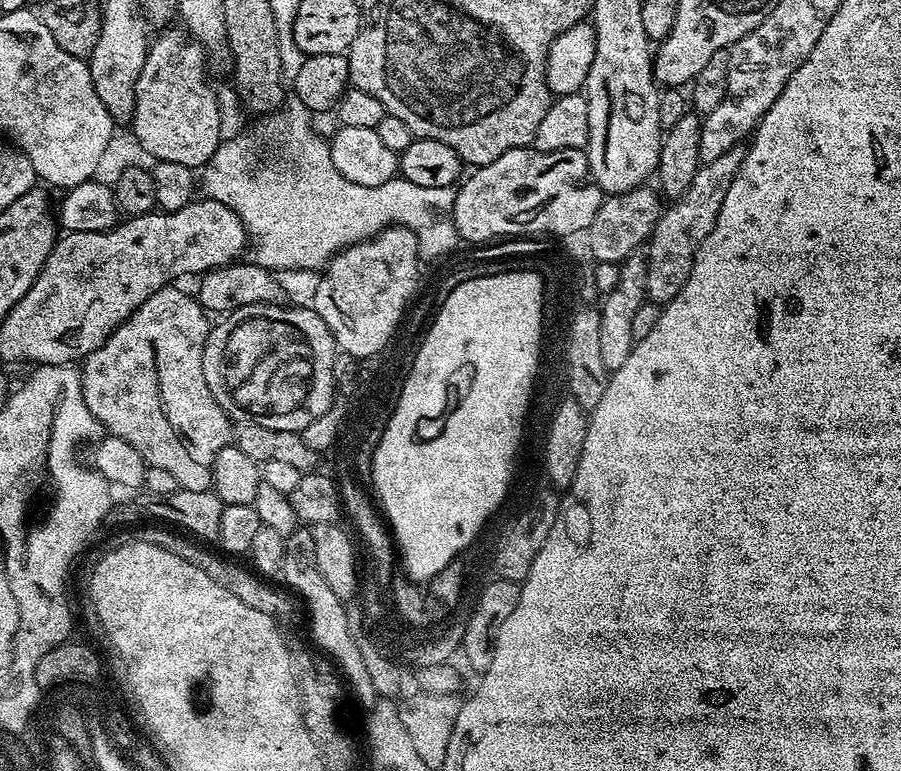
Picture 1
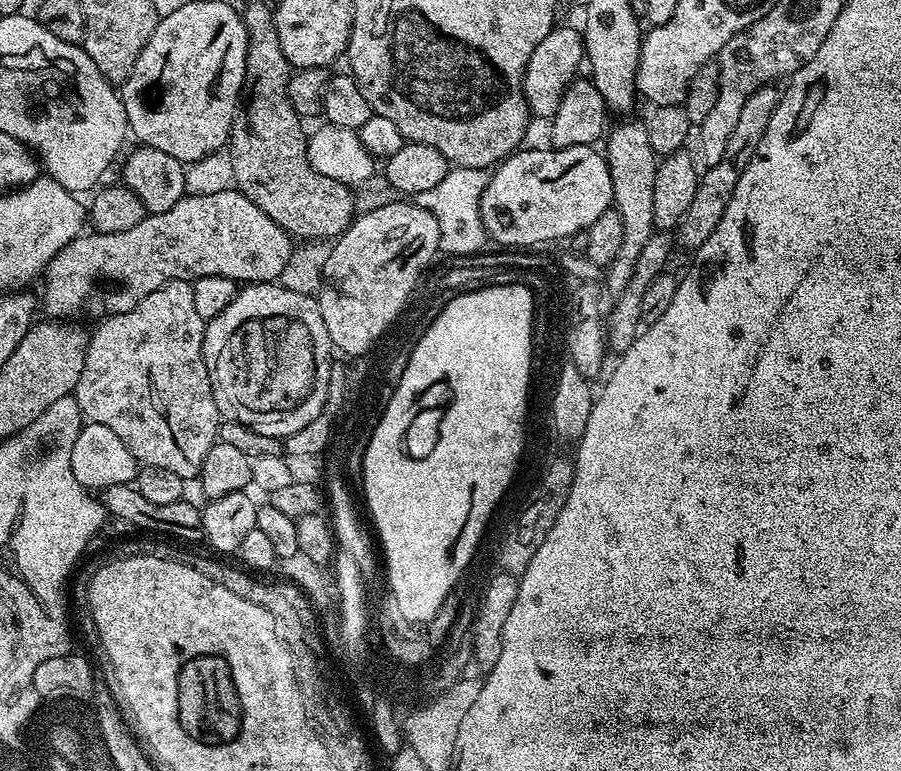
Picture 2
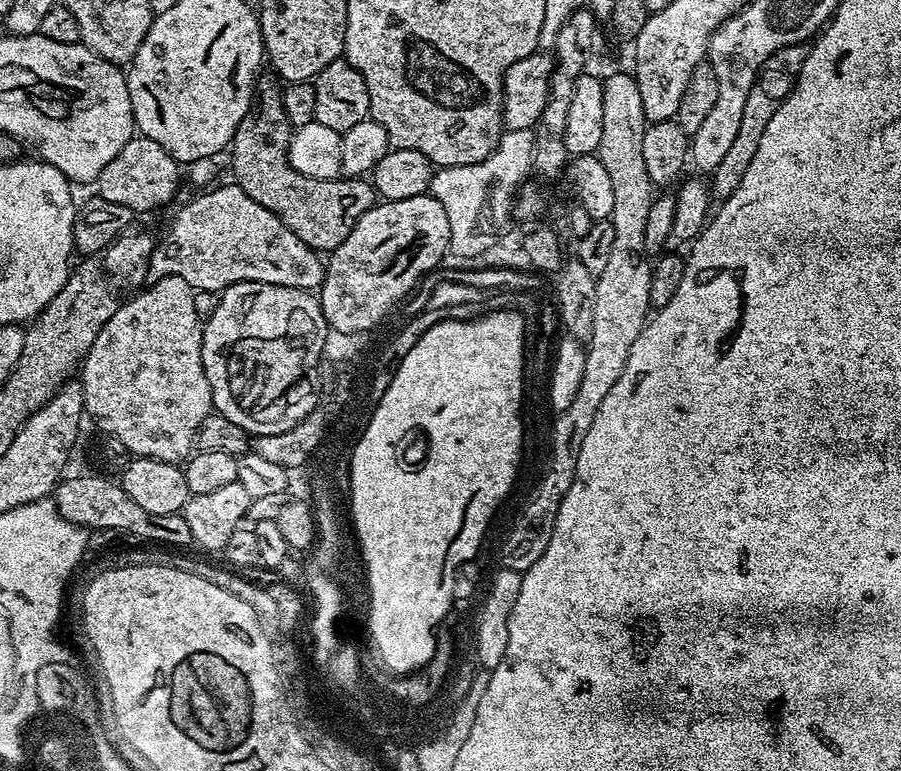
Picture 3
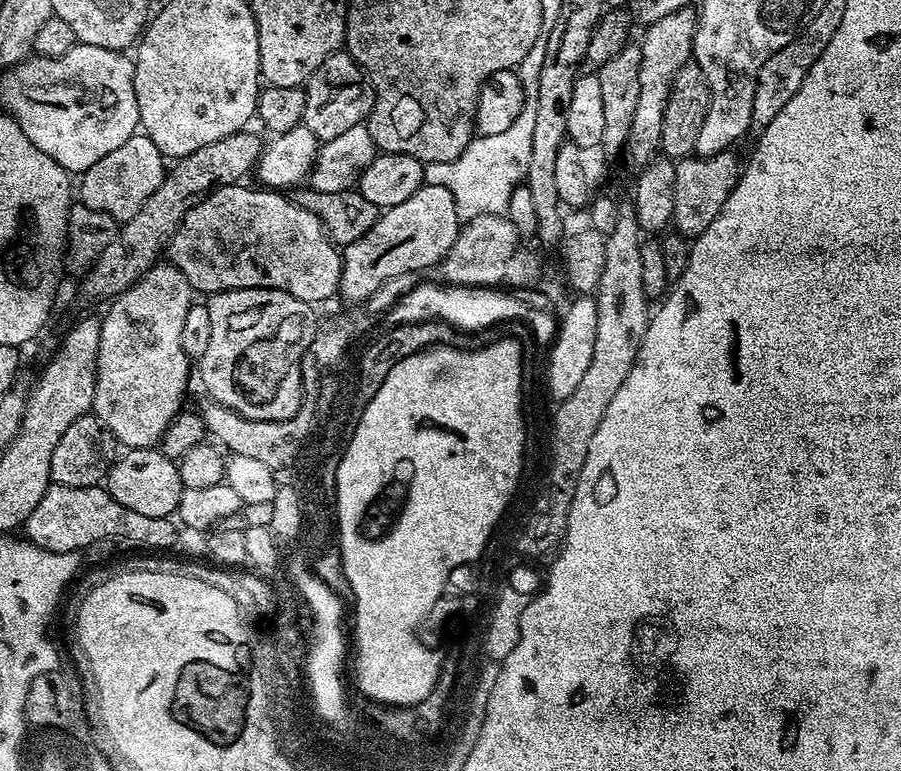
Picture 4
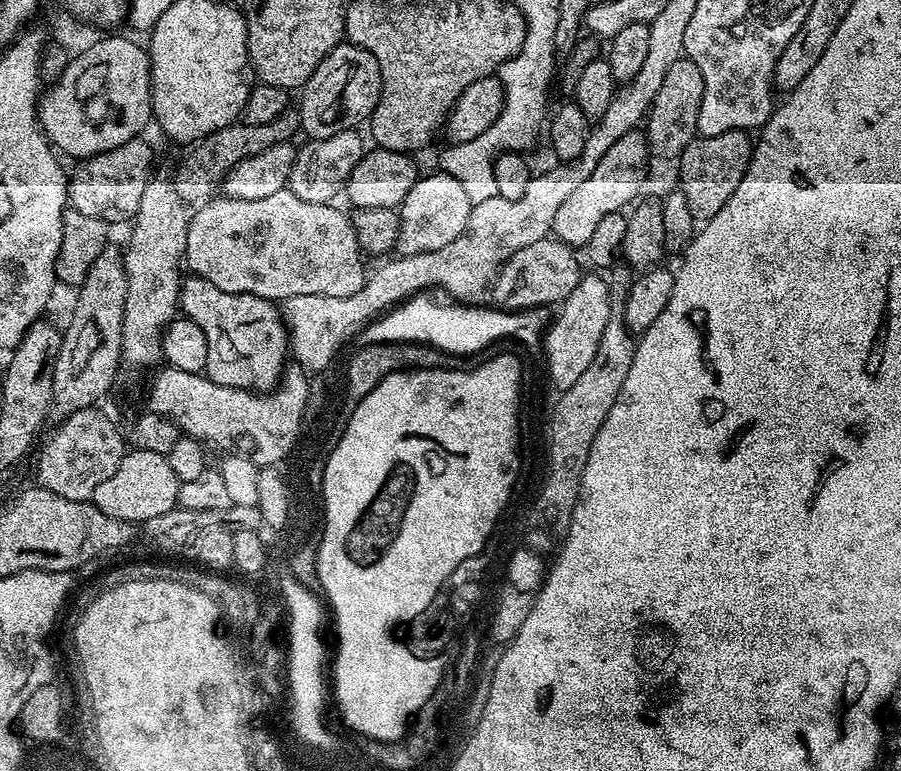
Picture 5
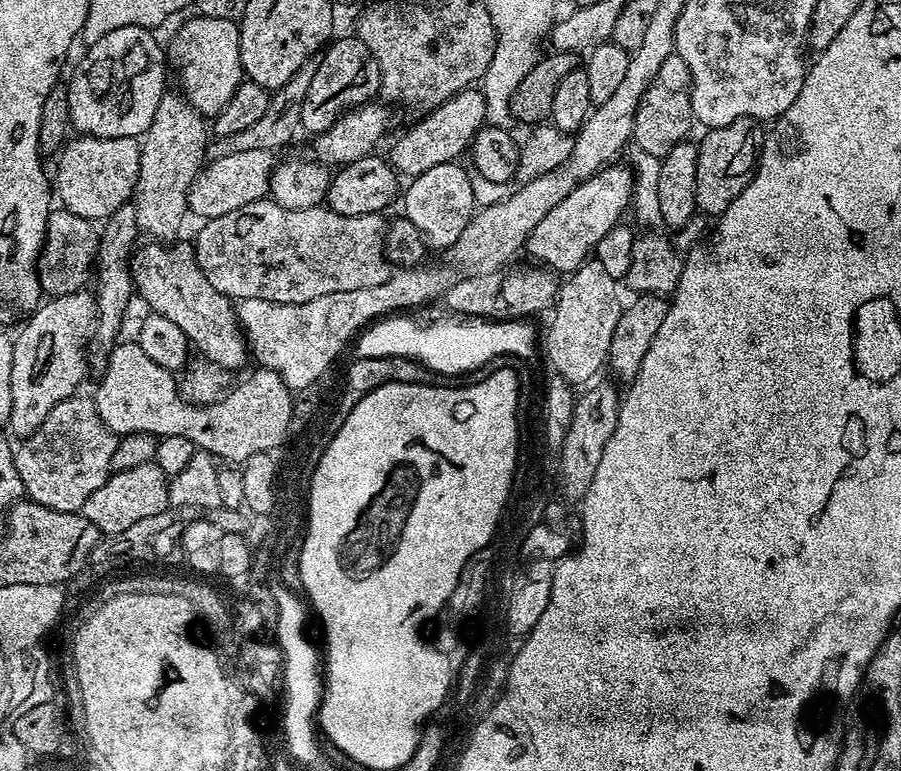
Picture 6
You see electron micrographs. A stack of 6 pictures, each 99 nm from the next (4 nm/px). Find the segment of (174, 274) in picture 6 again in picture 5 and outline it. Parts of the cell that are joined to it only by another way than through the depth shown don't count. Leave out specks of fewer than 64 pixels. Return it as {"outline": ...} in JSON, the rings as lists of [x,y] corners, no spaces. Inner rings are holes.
{"outline":[[[189,275],[180,286],[179,311],[197,323],[206,336],[206,375],[215,384],[247,392],[271,392],[280,383],[290,356],[290,341],[281,309],[273,301],[254,294],[230,294],[200,276]]]}

